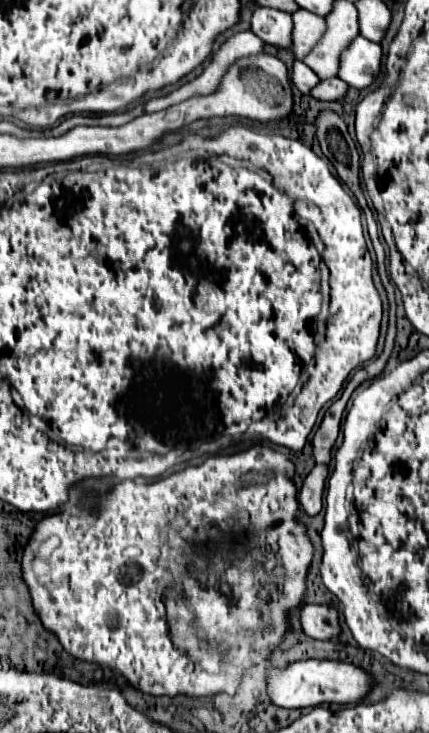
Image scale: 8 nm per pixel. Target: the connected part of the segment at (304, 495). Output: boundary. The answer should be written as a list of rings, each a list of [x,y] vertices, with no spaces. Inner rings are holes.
[[[315,466],[303,480],[303,488],[299,492],[299,504],[307,516],[317,516],[323,506],[325,478],[327,478],[327,466]]]

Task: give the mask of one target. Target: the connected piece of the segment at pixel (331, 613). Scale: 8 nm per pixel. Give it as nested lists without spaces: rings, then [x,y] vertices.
[[[303,604],[299,614],[301,628],[307,636],[317,640],[331,640],[339,636],[337,612],[331,606],[311,606]]]

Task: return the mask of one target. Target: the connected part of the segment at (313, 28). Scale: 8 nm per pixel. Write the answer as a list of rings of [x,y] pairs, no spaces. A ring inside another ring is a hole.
[[[295,10],[293,18],[293,32],[291,32],[291,52],[295,60],[303,60],[303,56],[317,44],[321,38],[321,30],[325,30],[325,20],[309,10]]]

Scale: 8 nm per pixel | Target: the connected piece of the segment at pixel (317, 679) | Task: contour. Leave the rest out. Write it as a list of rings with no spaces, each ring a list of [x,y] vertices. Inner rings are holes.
[[[301,660],[301,662],[293,662],[287,668],[277,668],[277,666],[269,666],[267,668],[267,694],[269,700],[275,706],[281,708],[313,708],[319,706],[323,702],[331,704],[349,704],[349,702],[357,702],[361,700],[369,686],[371,686],[371,676],[353,666],[353,664],[345,664],[345,662],[331,662],[331,660]]]

